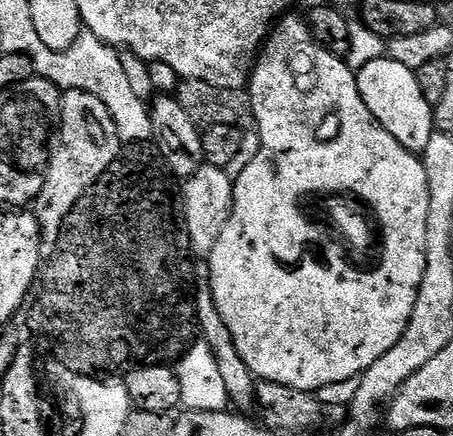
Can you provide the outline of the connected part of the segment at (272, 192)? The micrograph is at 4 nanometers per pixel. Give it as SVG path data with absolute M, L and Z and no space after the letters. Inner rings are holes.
M281 16L271 26L252 69L247 90L252 98L252 119L254 129L260 134L261 149L250 165L234 179L232 214L226 227L222 227L222 235L218 235L218 243L214 243L214 251L207 254L207 280L212 285L214 303L222 319L226 319L230 335L234 335L234 347L238 347L238 355L242 355L253 377L315 394L327 384L342 383L352 376L364 374L398 343L406 331L415 300L418 299L419 284L422 283L423 272L426 271L426 217L429 214L430 188L427 187L426 171L423 169L421 158L402 147L402 143L398 143L398 139L394 139L394 135L390 135L390 131L386 131L386 127L379 125L374 115L370 115L366 103L362 103L356 73L348 66L347 60L323 49L312 38L312 30L303 16L292 16ZM344 211L354 213L364 221L368 231L368 243L364 249L358 249L344 231L342 221L338 219L338 215Z

